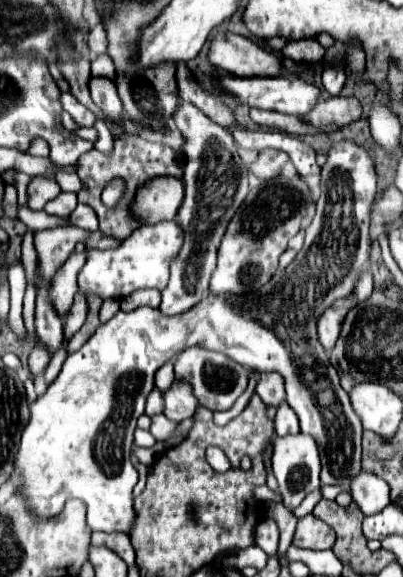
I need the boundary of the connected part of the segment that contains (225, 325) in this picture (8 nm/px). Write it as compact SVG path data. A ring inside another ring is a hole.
M340 141L336 143L332 149L330 149L330 155L328 155L328 163L322 167L322 195L320 199L316 201L316 215L312 219L312 223L306 227L306 255L304 257L298 257L294 259L294 263L290 263L284 271L278 271L268 285L260 287L258 291L252 291L252 293L242 293L242 295L208 295L204 297L196 307L192 307L190 311L186 313L180 313L180 315L174 315L174 317L166 317L162 315L158 309L152 309L152 307L138 307L136 311L130 311L130 313L124 313L124 311L118 311L108 323L100 325L96 329L96 333L82 345L82 349L78 349L76 353L68 355L60 375L52 381L52 385L48 387L48 391L36 399L36 403L30 407L30 423L26 425L24 433L22 433L22 443L20 443L20 451L18 451L18 459L16 459L16 467L20 469L20 475L16 479L16 489L20 489L20 493L26 497L28 505L32 507L32 511L38 515L38 517L54 517L62 511L64 503L68 499L82 499L88 507L88 527L92 531L106 531L106 533L126 533L130 535L132 531L132 525L134 525L134 519L136 519L136 511L134 511L134 497L132 497L132 489L138 481L138 471L134 469L132 461L130 461L130 449L132 449L132 435L134 435L134 429L136 429L136 419L144 413L144 405L146 405L146 399L150 395L150 391L154 389L154 373L164 365L168 363L170 359L174 359L180 351L188 349L188 347L204 347L208 351L216 351L216 353L222 353L222 355L228 355L232 361L252 369L252 371L260 371L260 373L270 373L270 371L276 371L284 377L286 381L286 401L288 405L296 411L298 419L300 419L300 431L302 433L308 433L316 439L318 443L318 449L320 449L320 455L322 455L322 473L320 473L320 481L324 485L348 485L352 481L352 477L360 471L360 455L362 455L362 447L360 447L360 437L362 437L362 423L358 419L358 415L354 413L354 409L350 407L350 399L348 399L348 393L340 387L340 379L338 379L338 371L332 367L330 359L328 359L328 353L324 351L324 347L320 345L318 341L318 335L316 335L316 321L318 317L336 301L336 299L344 299L348 295L352 295L354 287L356 287L356 279L360 277L360 273L364 271L364 265L370 257L370 209L372 209L372 203L376 199L376 171L374 171L374 163L370 159L370 155L360 147L356 145L354 141ZM308 351L320 351L320 371L304 371L302 369L302 363L300 359L308 353ZM328 405L328 423L324 423L322 419L322 411L324 407Z

